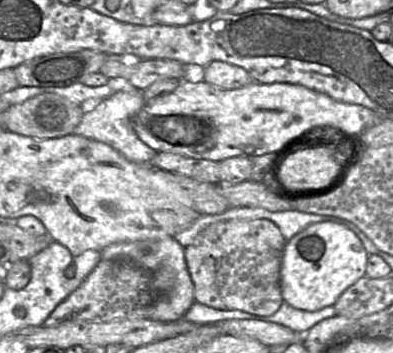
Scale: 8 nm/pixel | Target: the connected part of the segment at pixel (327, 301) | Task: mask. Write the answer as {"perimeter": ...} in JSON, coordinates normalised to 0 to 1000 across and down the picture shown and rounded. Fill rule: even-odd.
{"perimeter":[[[847,632],[794,635],[725,688],[715,739],[715,836],[746,873],[799,884],[850,867],[868,833],[929,782],[936,717],[901,657]]]}

